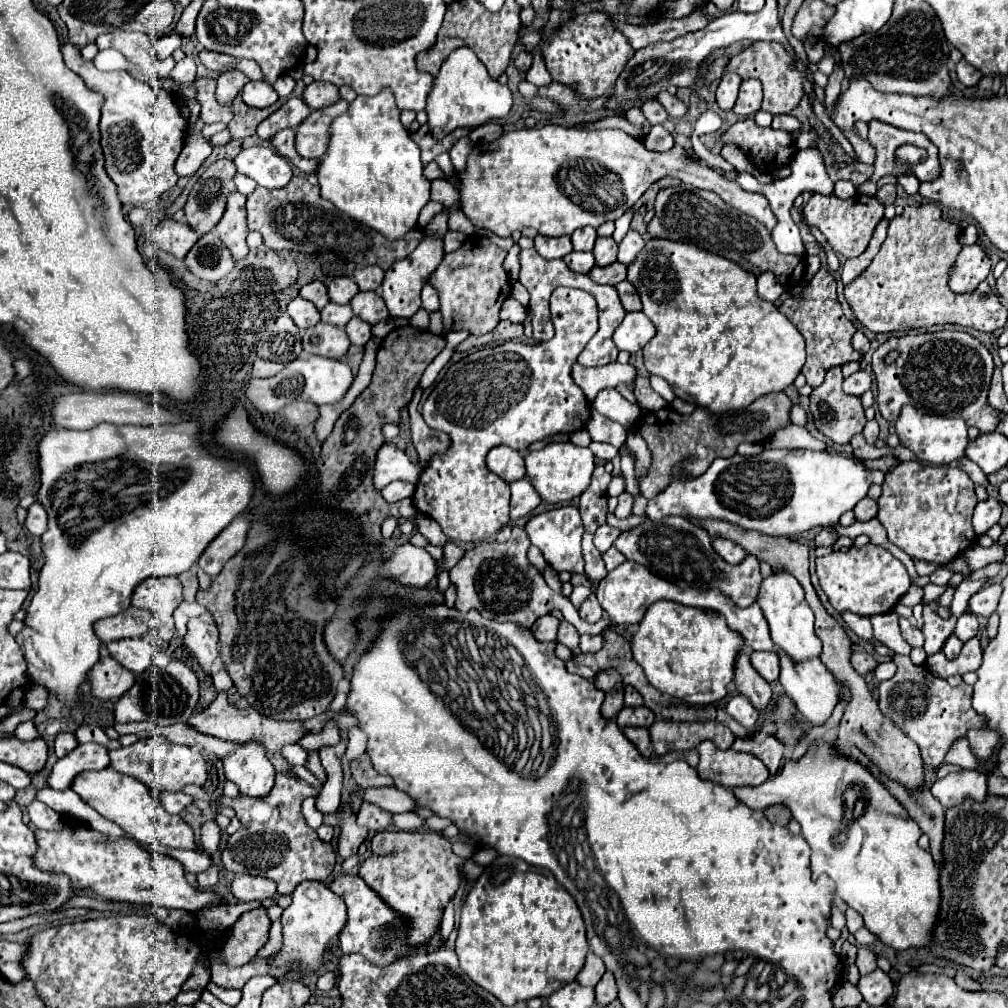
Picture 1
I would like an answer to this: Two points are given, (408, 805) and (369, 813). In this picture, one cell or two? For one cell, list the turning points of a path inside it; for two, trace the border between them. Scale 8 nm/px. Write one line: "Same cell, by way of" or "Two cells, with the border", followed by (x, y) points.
Two cells, with the border (363, 801), (374, 803), (381, 809), (391, 812), (393, 815)

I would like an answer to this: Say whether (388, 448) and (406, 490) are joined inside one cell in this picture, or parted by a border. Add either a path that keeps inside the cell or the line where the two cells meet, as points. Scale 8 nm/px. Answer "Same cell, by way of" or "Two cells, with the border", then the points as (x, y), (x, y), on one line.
Two cells, with the border (380, 491), (382, 491), (386, 486), (388, 486), (388, 484), (391, 484), (395, 481), (406, 481), (415, 485)

